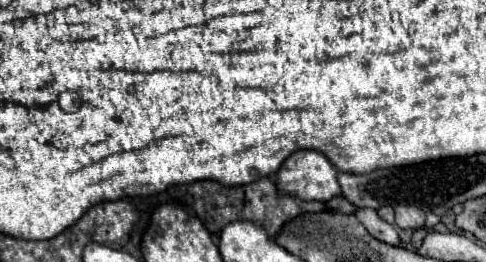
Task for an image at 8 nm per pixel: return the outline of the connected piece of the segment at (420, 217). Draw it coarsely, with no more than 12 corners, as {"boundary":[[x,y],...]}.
{"boundary":[[412,204],[396,206],[396,224],[418,230],[424,226],[424,212]]}

